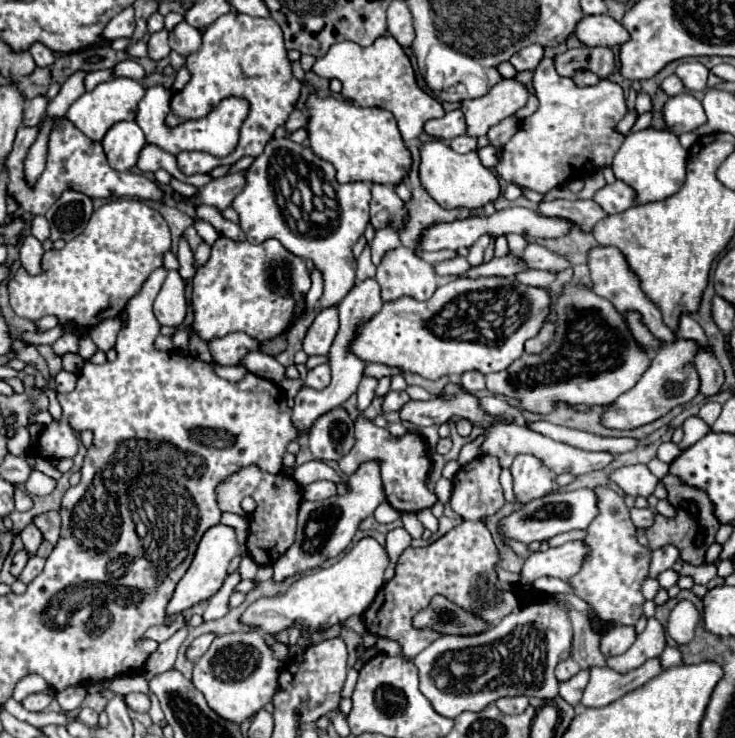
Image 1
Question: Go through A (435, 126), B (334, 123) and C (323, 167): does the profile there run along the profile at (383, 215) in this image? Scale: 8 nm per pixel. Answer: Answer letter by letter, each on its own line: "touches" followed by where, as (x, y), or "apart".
A: apart
B: touches (383, 183)
C: touches (369, 202)

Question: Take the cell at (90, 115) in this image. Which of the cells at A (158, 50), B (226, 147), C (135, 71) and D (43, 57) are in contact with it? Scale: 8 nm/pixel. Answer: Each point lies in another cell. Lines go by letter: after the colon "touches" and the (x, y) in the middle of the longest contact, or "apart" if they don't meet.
A: apart
B: touches (138, 103)
C: touches (128, 77)
D: apart

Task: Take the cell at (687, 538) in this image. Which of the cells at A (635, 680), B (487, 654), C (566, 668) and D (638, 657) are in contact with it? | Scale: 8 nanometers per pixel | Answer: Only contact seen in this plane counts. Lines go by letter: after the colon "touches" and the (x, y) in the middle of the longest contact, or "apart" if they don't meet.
A: apart
B: apart
C: apart
D: apart

